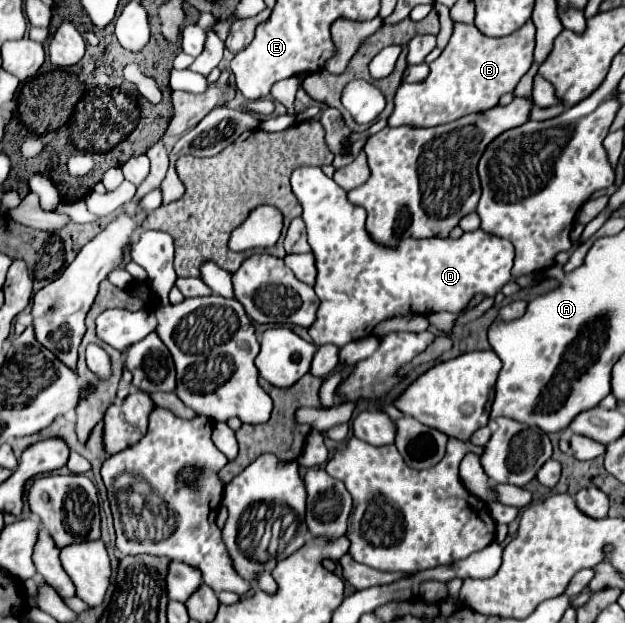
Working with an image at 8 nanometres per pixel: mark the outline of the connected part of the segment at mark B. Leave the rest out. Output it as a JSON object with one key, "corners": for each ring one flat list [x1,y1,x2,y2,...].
{"corners":[[453,22,453,34,449,38,447,48,441,52,441,56,429,64,431,72,423,82,417,84,407,84,403,82,397,88,395,94,395,108,387,120,389,126,413,126,413,128,429,128,429,126,439,126,453,122,465,114,473,112,485,112,493,106,497,106,499,98,507,92,513,92,521,76,531,68,533,62,533,48,535,48,535,28,533,22,525,22,517,32,503,36,503,38,489,38,481,34,473,24,461,24]]}

